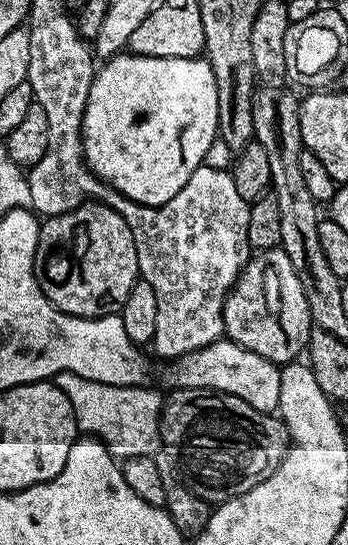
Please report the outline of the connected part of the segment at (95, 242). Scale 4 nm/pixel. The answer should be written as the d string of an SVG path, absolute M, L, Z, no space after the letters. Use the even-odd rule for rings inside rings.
M95 202L86 203L66 214L47 217L40 225L34 270L42 294L46 294L46 298L58 310L71 316L85 316L88 320L117 315L123 310L126 298L140 274L134 234L130 234L130 226L126 226L126 218L122 218L122 214L110 206Z

